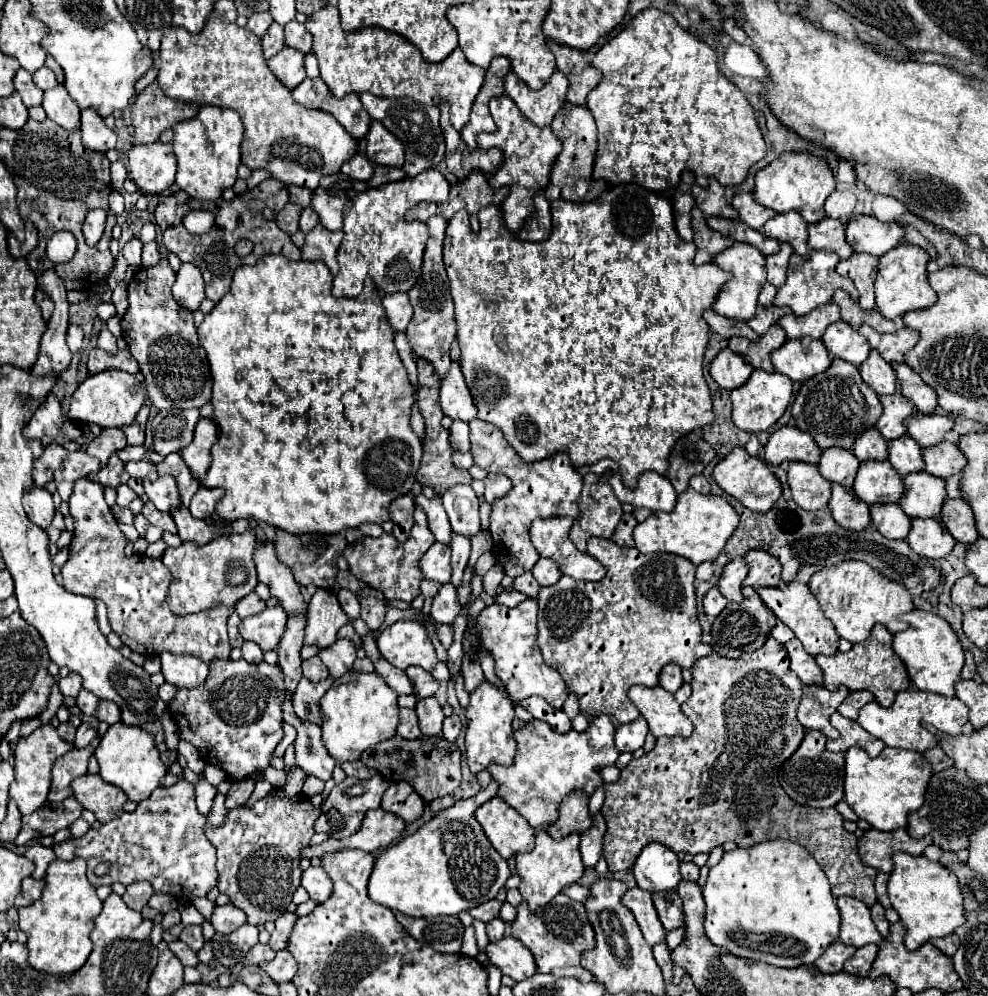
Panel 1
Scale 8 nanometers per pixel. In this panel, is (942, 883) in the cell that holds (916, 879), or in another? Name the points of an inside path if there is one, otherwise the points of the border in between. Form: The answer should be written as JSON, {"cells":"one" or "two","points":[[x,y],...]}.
{"cells":"one","points":[[929,884]]}

